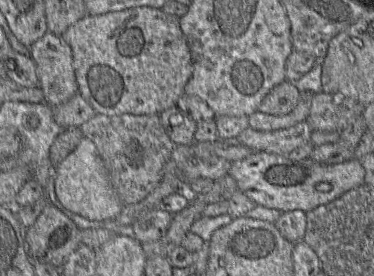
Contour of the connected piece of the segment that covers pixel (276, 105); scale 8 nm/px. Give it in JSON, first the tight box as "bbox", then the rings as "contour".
{"bbox":[257,80,301,116],"contour":[[[288,80],[276,85],[262,100],[257,112],[274,116],[291,113],[300,100],[301,93]]]}

